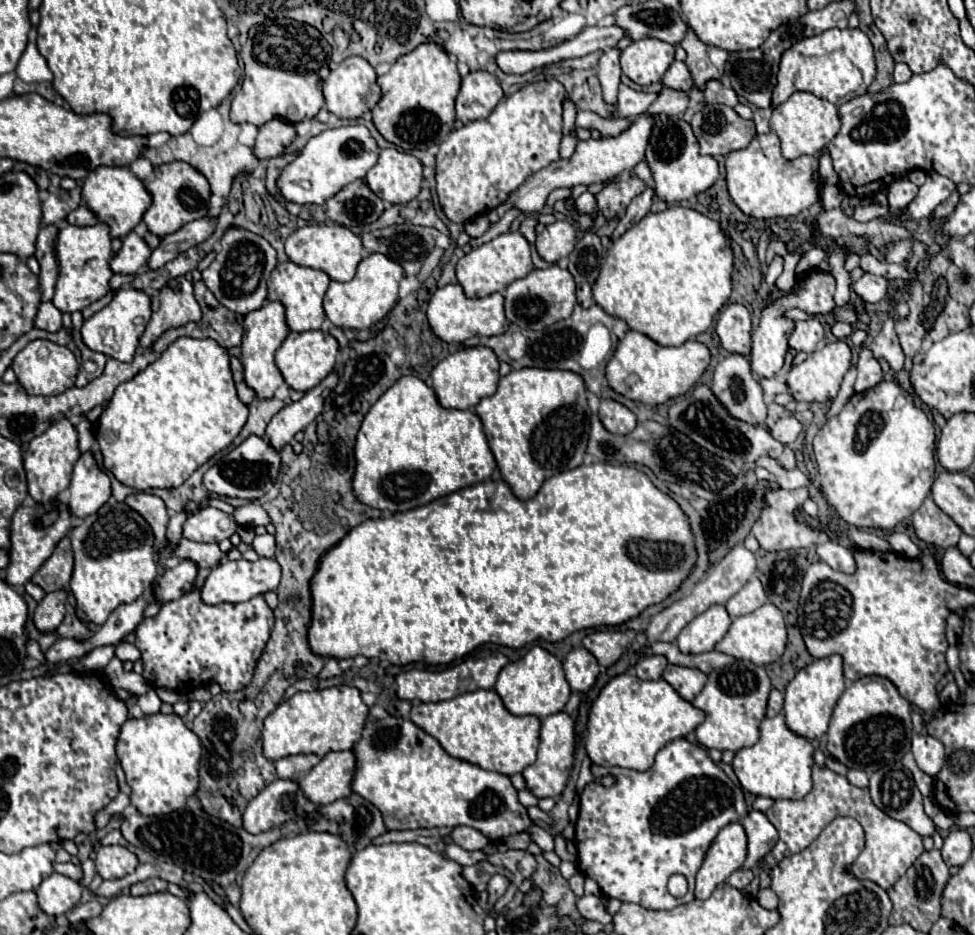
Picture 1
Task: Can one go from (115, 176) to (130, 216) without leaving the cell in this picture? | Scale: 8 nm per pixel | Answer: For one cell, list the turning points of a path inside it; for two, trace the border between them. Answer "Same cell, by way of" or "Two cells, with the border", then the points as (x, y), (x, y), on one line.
Same cell, by way of (128, 181)

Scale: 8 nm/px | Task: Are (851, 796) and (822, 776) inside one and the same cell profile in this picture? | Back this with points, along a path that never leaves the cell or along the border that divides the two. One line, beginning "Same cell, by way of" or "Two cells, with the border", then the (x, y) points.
Same cell, by way of (822, 784)

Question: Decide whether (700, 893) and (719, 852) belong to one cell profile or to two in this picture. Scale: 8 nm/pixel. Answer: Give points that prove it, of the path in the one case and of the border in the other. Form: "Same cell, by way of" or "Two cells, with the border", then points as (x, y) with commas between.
Same cell, by way of (715, 875)

